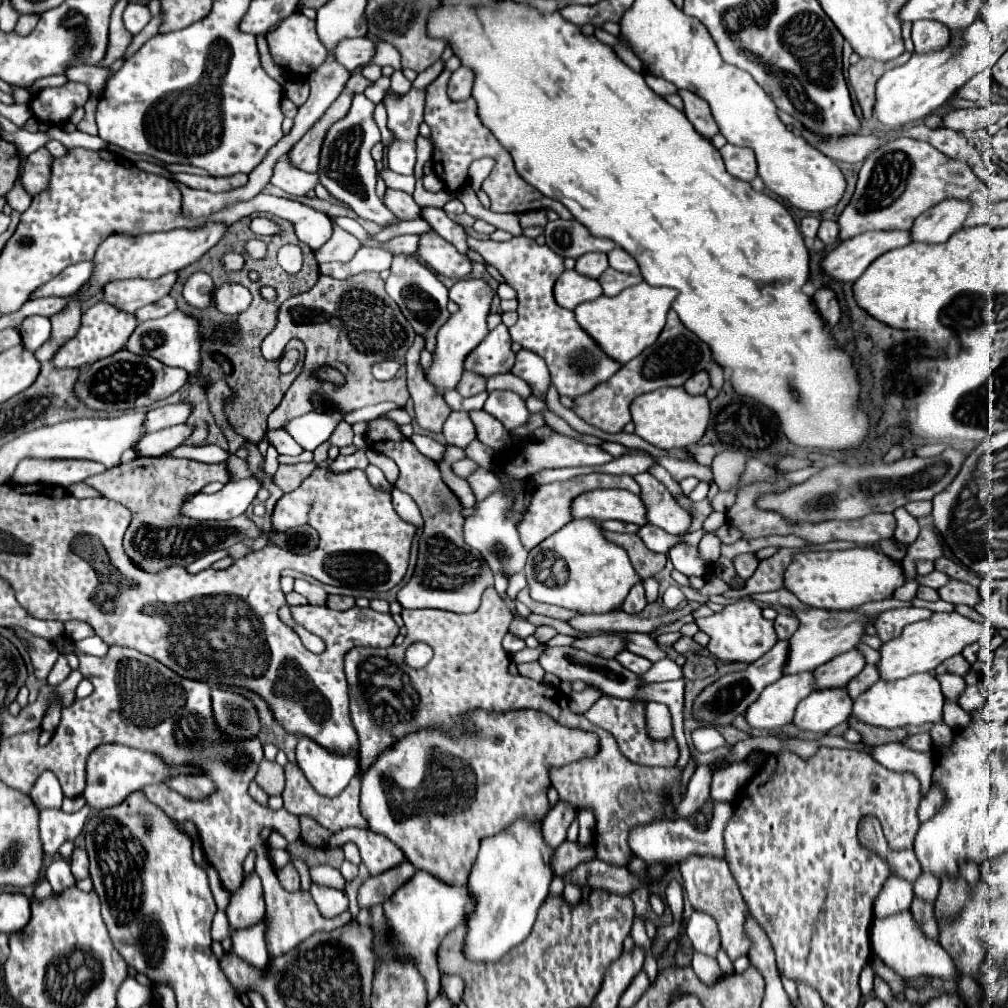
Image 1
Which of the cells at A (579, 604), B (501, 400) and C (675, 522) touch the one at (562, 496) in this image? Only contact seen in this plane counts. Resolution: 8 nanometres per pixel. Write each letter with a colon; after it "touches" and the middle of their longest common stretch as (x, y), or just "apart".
A: touches (551, 535)
B: apart
C: touches (638, 484)

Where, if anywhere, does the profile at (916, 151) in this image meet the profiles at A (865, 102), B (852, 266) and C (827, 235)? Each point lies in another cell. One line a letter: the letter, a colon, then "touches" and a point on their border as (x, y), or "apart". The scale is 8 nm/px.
A: apart
B: touches (874, 230)
C: touches (839, 230)

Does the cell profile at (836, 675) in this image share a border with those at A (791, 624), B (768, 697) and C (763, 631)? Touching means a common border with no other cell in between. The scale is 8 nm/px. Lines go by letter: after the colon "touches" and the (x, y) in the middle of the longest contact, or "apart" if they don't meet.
A: apart
B: touches (814, 679)
C: apart

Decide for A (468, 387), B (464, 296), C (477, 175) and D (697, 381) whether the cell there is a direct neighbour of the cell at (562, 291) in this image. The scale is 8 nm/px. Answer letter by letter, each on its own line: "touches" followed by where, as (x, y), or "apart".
A: apart
B: apart
C: apart
D: apart

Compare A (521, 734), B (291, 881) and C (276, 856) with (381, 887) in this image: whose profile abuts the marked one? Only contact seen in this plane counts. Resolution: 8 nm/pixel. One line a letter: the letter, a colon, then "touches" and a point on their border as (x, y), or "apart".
A: touches (411, 863)
B: apart
C: apart

